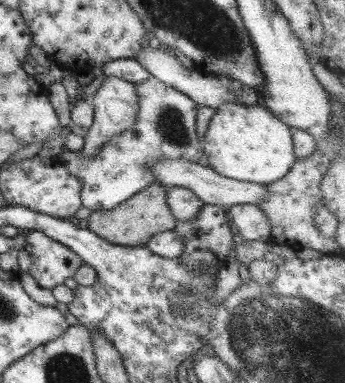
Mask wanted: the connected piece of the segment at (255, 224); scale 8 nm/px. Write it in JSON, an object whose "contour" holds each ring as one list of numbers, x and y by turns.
{"contour":[[252,204,233,205,228,213,244,241,270,239,270,221,258,206]]}

